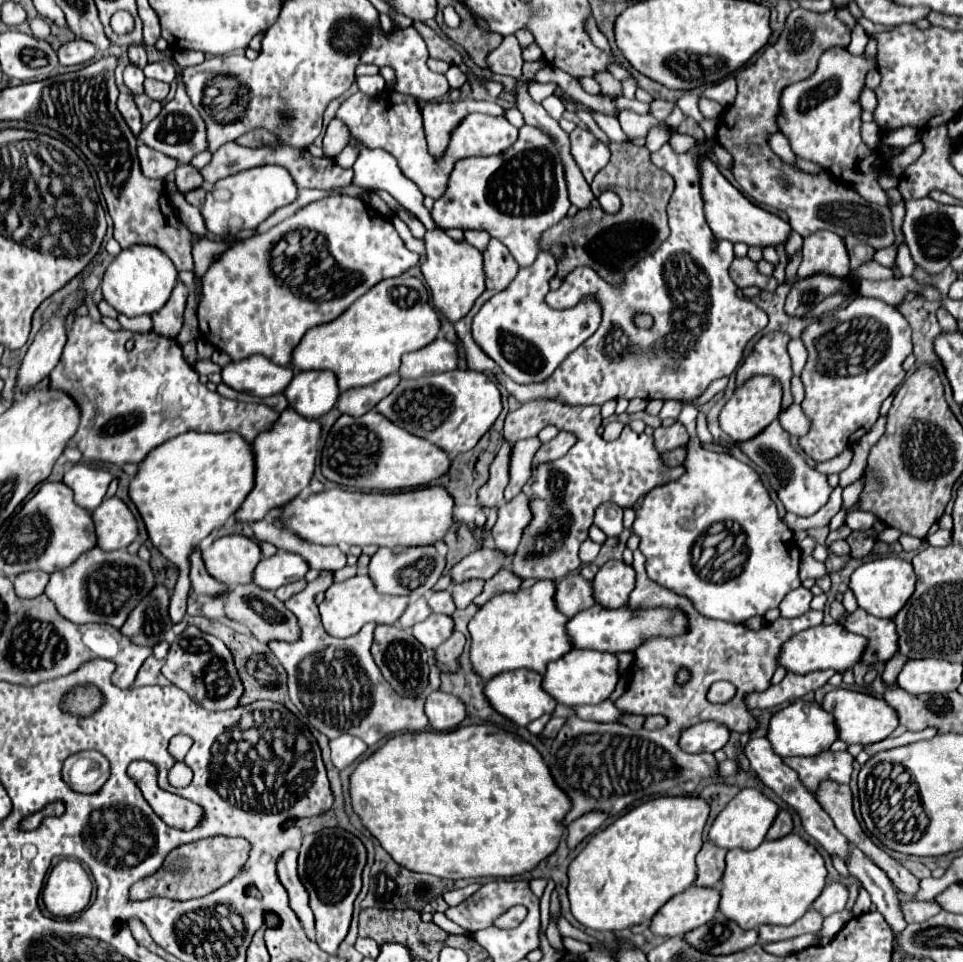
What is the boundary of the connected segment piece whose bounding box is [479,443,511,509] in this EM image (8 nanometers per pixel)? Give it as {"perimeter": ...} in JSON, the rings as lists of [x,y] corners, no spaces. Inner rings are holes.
{"perimeter":[[[503,443],[499,449],[493,465],[491,465],[491,477],[487,485],[479,489],[479,505],[483,509],[499,507],[503,503],[503,489],[507,487],[507,463],[509,463],[509,451],[511,443]]]}

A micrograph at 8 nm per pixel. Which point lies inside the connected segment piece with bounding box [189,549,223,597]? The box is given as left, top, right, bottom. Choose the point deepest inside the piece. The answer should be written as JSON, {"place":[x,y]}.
{"place":[203,583]}

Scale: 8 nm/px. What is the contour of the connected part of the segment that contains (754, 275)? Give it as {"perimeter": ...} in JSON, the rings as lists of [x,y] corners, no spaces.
{"perimeter":[[[749,257],[733,259],[733,263],[729,267],[729,275],[739,289],[745,289],[745,287],[759,287],[765,291],[777,289],[777,281],[773,277],[765,277],[765,275],[757,273],[757,263],[753,263]]]}

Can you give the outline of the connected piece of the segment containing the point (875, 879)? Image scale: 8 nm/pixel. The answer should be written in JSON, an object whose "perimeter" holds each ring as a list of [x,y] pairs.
{"perimeter":[[[849,843],[849,855],[845,859],[845,865],[849,873],[855,875],[861,881],[861,885],[869,891],[871,901],[877,905],[877,911],[885,917],[887,923],[891,923],[891,931],[897,943],[897,935],[907,927],[907,923],[903,919],[901,901],[891,879],[887,879],[887,875],[853,843]]]}

